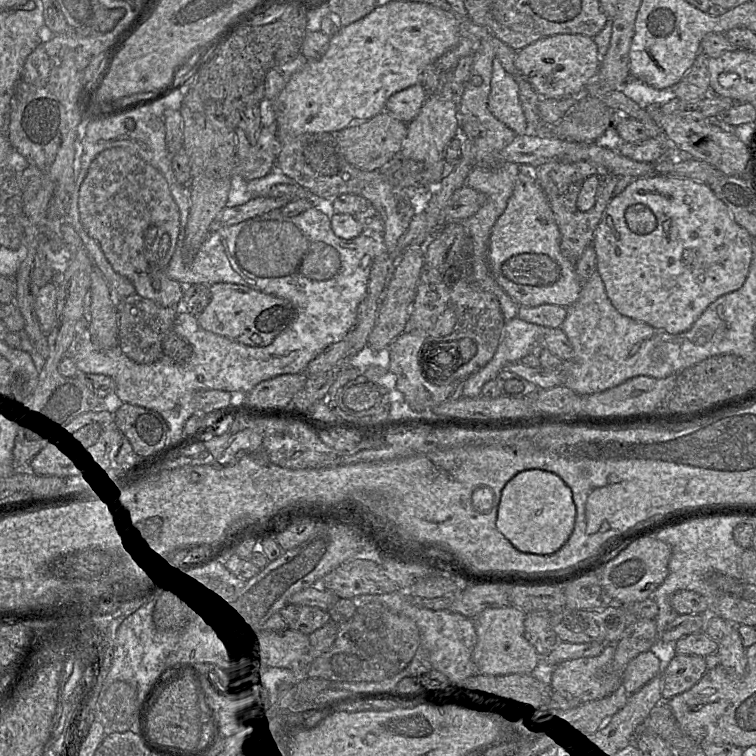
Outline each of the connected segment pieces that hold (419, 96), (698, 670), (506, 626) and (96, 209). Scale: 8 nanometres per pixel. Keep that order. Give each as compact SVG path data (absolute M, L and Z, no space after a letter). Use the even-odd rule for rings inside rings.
M420 82L391 95L386 102L385 111L409 123L419 114L427 97L428 93Z
M676 654L662 670L662 700L667 701L690 689L707 670L704 657Z
M513 606L487 608L472 620L477 644L472 652L476 671L484 675L530 674L539 663L534 647L525 638L525 614Z
M124 148L103 150L92 161L79 188L78 209L88 235L96 240L114 271L132 283L137 294L163 307L181 307L185 286L166 275L177 246L180 213L166 179L157 169Z

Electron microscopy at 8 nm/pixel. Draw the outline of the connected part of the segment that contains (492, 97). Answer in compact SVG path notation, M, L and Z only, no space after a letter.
M496 57L493 59L488 107L492 114L516 135L526 135L527 122L519 98L519 85Z

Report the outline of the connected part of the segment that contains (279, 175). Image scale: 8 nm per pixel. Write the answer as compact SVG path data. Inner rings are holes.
M275 162L275 167L273 170L267 174L266 176L258 179L254 179L251 181L245 181L242 176L240 176L237 173L234 173L231 176L231 188L228 194L228 199L226 202L226 207L231 208L231 207L236 207L239 205L243 205L249 200L257 197L267 197L268 192L270 189L278 184L294 184L295 181L291 179L290 177L284 175L280 169L276 167L276 162Z

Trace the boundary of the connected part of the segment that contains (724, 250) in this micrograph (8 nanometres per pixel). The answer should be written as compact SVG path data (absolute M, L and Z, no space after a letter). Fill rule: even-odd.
M660 175L634 179L622 193L612 198L594 232L592 245L596 252L597 271L615 309L624 316L653 328L662 329L669 334L687 331L711 303L723 295L740 289L747 278L753 255L753 237L735 222L727 206L716 196L709 185L692 179Z

